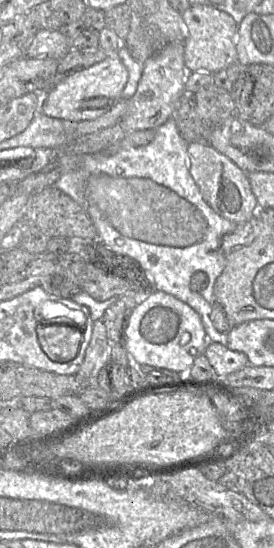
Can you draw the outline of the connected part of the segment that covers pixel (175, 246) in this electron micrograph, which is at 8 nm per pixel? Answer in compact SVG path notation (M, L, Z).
M171 118L155 129L155 137L147 145L123 149L111 156L98 156L96 154L79 155L80 167L74 171L62 174L54 186L69 195L86 210L96 227L97 237L109 249L118 254L129 256L142 266L150 278L150 288L153 287L156 291L170 294L190 306L199 314L209 341L227 346L228 333L221 333L213 326L210 319L212 304L204 299L199 292L201 292L201 290L203 290L208 283L214 287L216 279L225 268L227 255L222 250L221 239L226 233L232 231L238 223L233 223L232 221L217 214L203 199L199 187L190 175L187 145L188 143L180 135L174 119Z

